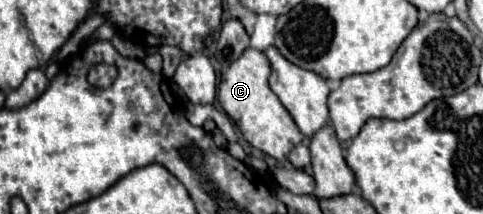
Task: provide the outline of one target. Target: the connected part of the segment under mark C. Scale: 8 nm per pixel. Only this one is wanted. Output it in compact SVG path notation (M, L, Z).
M246 48L236 62L222 70L222 78L218 84L218 102L224 108L224 112L236 122L242 136L254 148L262 150L264 154L276 160L284 160L288 156L288 150L304 140L304 134L298 130L296 122L282 106L278 96L270 90L268 76L270 76L268 58L260 50Z

